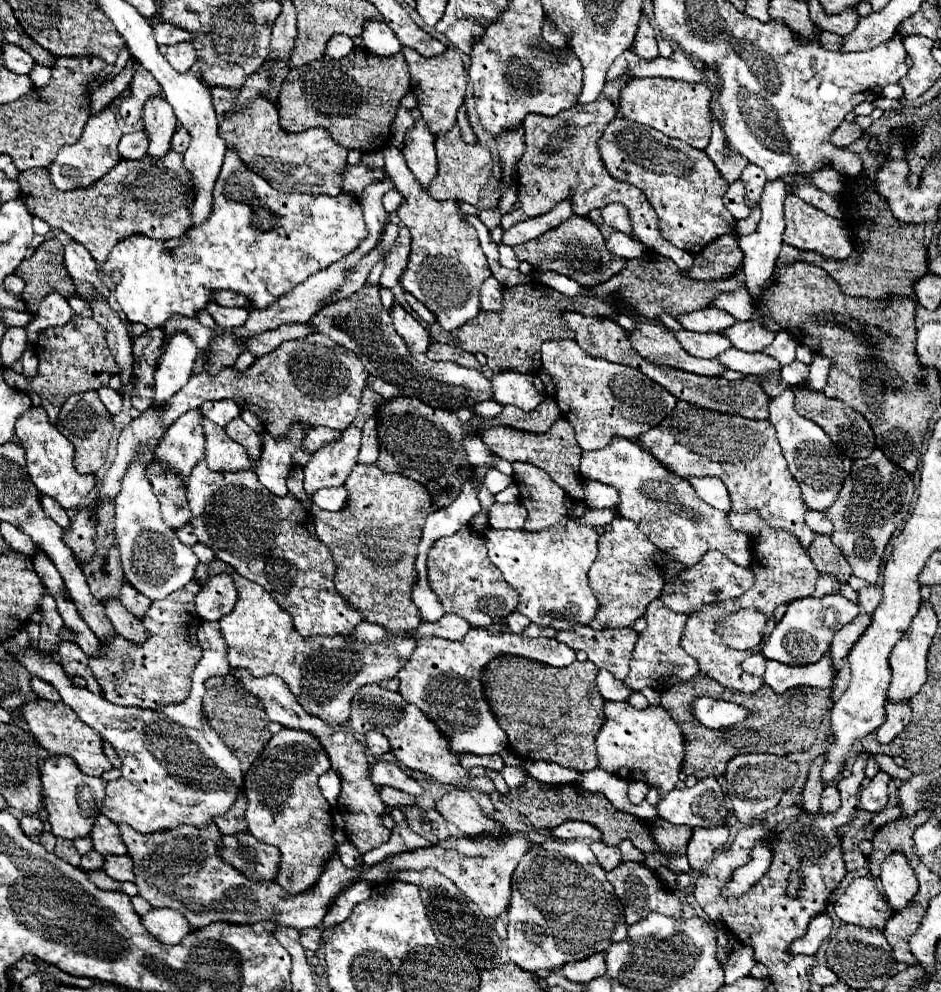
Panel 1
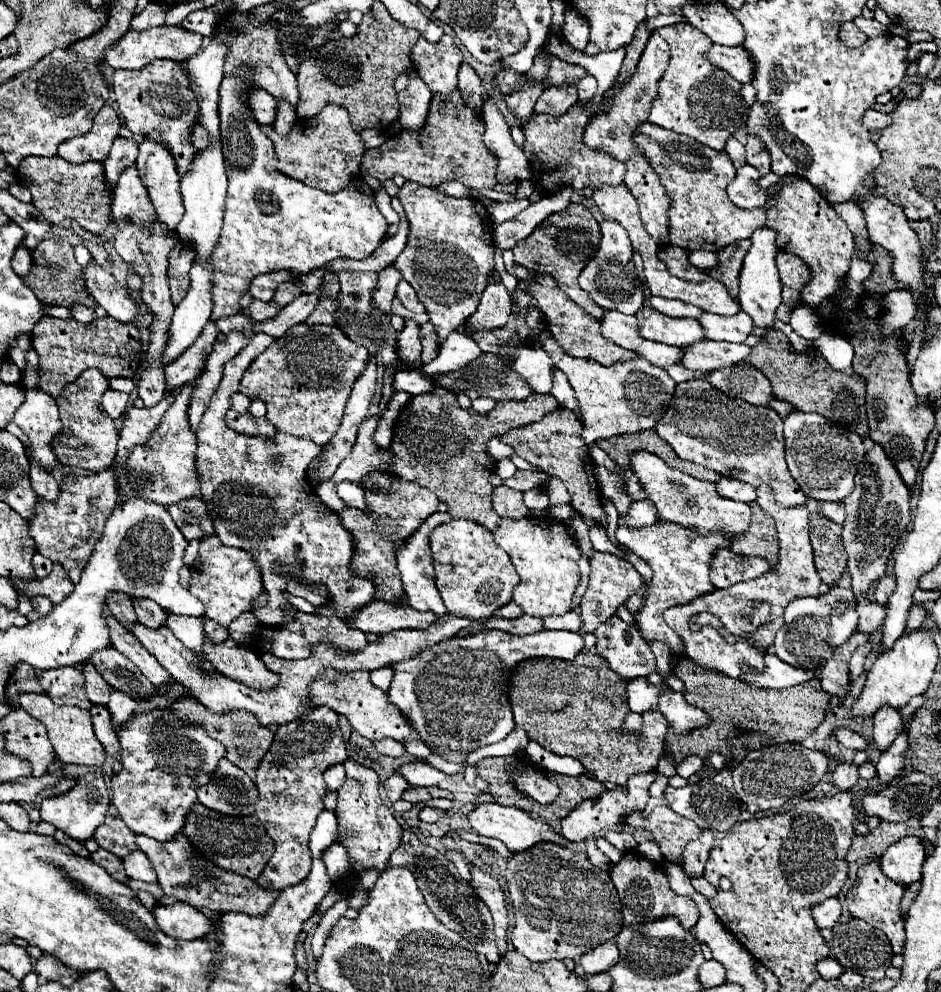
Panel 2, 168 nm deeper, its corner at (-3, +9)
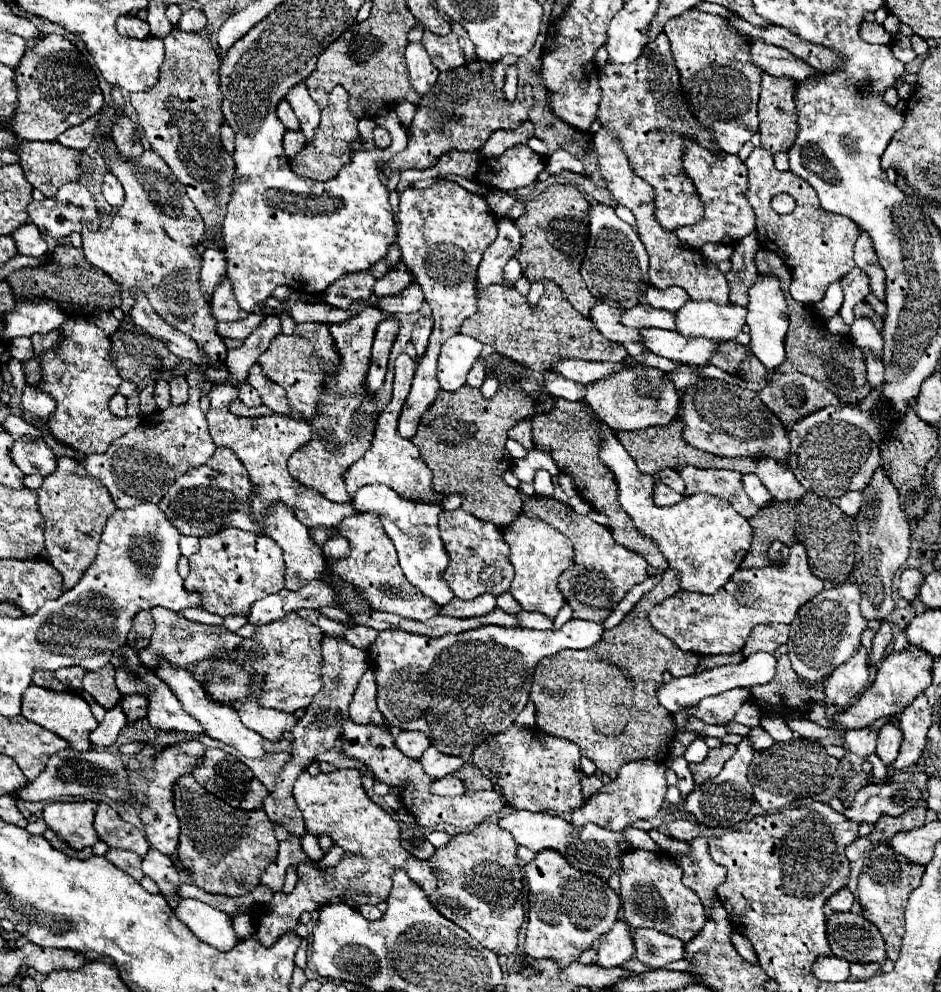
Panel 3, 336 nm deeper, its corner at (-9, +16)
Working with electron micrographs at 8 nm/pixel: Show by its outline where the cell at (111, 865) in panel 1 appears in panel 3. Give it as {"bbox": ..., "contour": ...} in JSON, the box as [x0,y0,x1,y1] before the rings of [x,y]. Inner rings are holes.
{"bbox":[142,850,180,904],"contour":[[[150,850],[142,860],[142,868],[144,874],[150,876],[160,886],[160,892],[166,896],[170,904],[176,904],[180,900],[178,898],[180,874],[168,856],[160,854],[158,850]]]}

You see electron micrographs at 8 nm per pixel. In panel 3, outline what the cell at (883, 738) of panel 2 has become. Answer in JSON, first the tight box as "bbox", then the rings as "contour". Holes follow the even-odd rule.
{"bbox":[876,726,902,766],"contour":[[[884,726],[880,730],[880,738],[878,738],[878,748],[876,748],[876,754],[878,758],[886,764],[886,766],[892,766],[896,756],[898,756],[898,750],[900,750],[900,740],[902,740],[902,732],[898,726]]]}

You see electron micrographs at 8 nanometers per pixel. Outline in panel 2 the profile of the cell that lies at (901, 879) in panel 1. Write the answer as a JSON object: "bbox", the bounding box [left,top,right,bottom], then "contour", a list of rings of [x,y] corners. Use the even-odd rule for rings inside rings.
{"bbox":[880,837,924,885],"contour":[[[902,837],[884,851],[880,865],[890,879],[902,885],[910,885],[920,881],[924,859],[924,843],[918,837]]]}

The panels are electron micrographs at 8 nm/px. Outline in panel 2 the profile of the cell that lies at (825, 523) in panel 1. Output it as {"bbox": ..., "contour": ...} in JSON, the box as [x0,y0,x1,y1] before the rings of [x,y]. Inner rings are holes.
{"bbox":[820,503,846,523],"contour":[[[822,503],[820,513],[834,523],[844,523],[844,517],[846,517],[846,511],[844,511],[842,503]]]}

